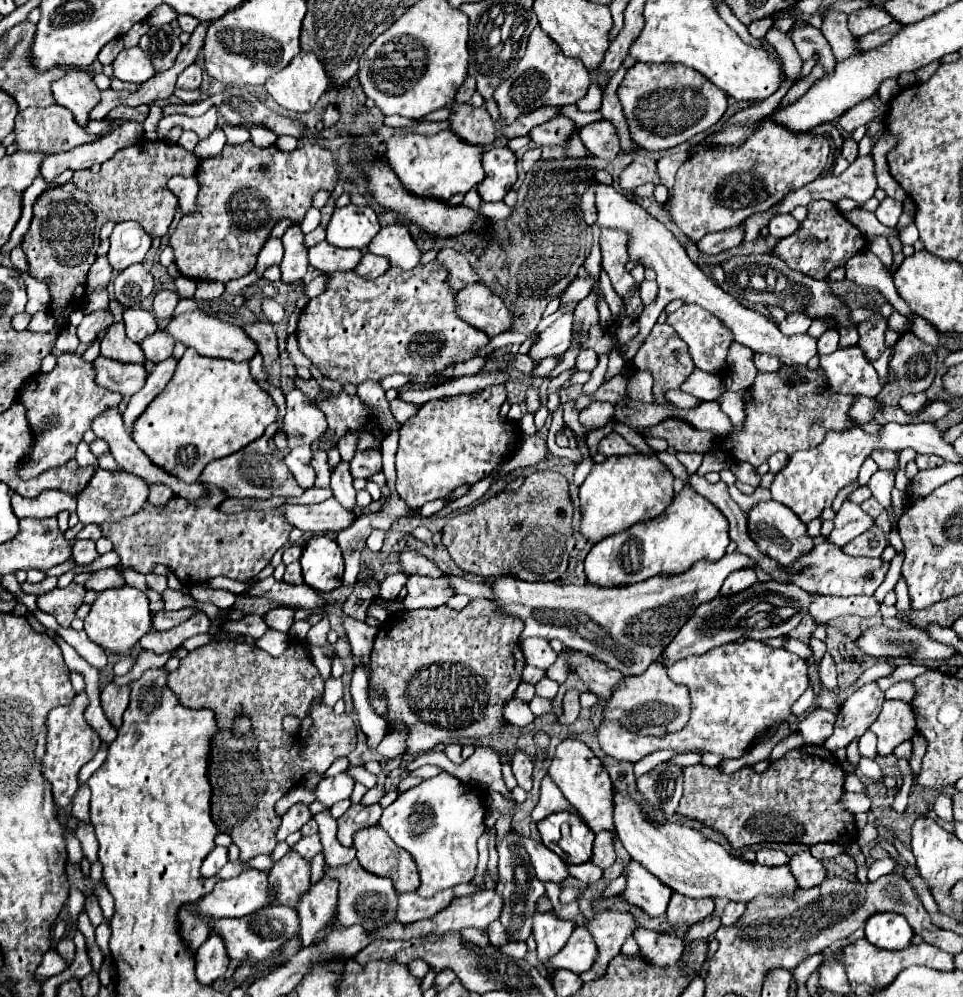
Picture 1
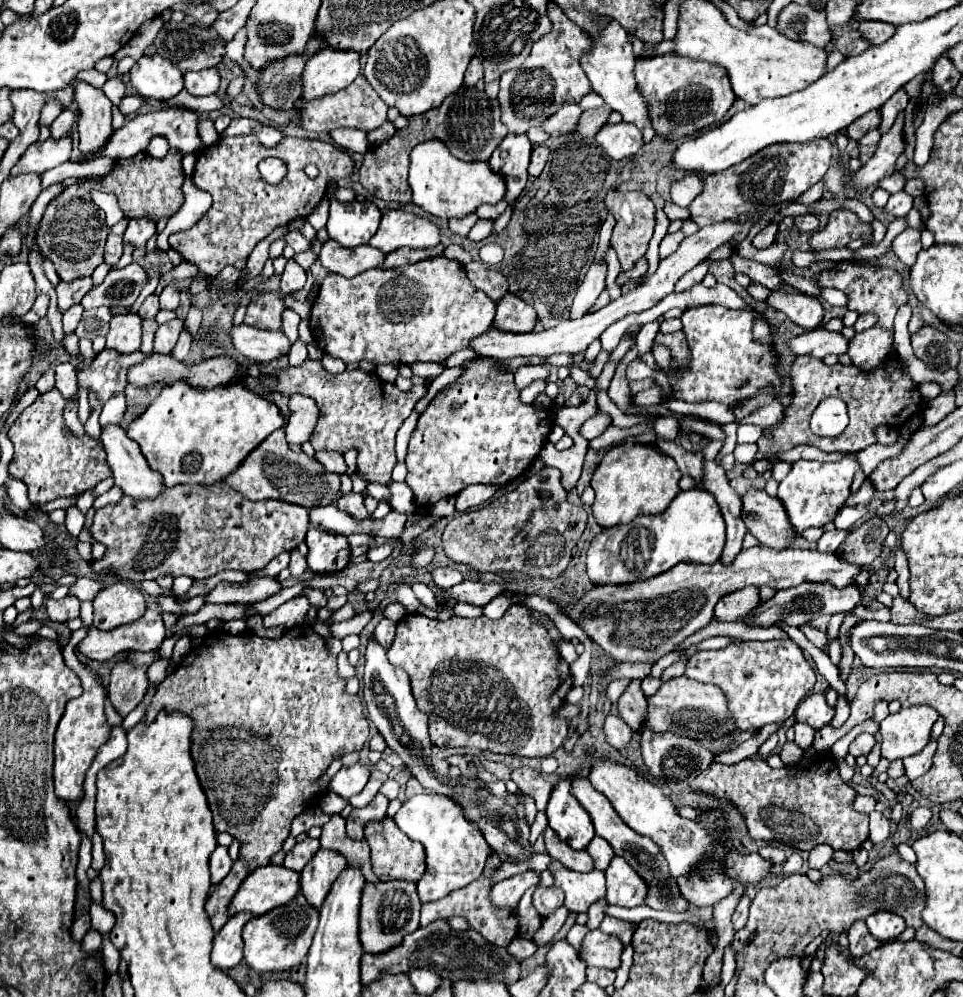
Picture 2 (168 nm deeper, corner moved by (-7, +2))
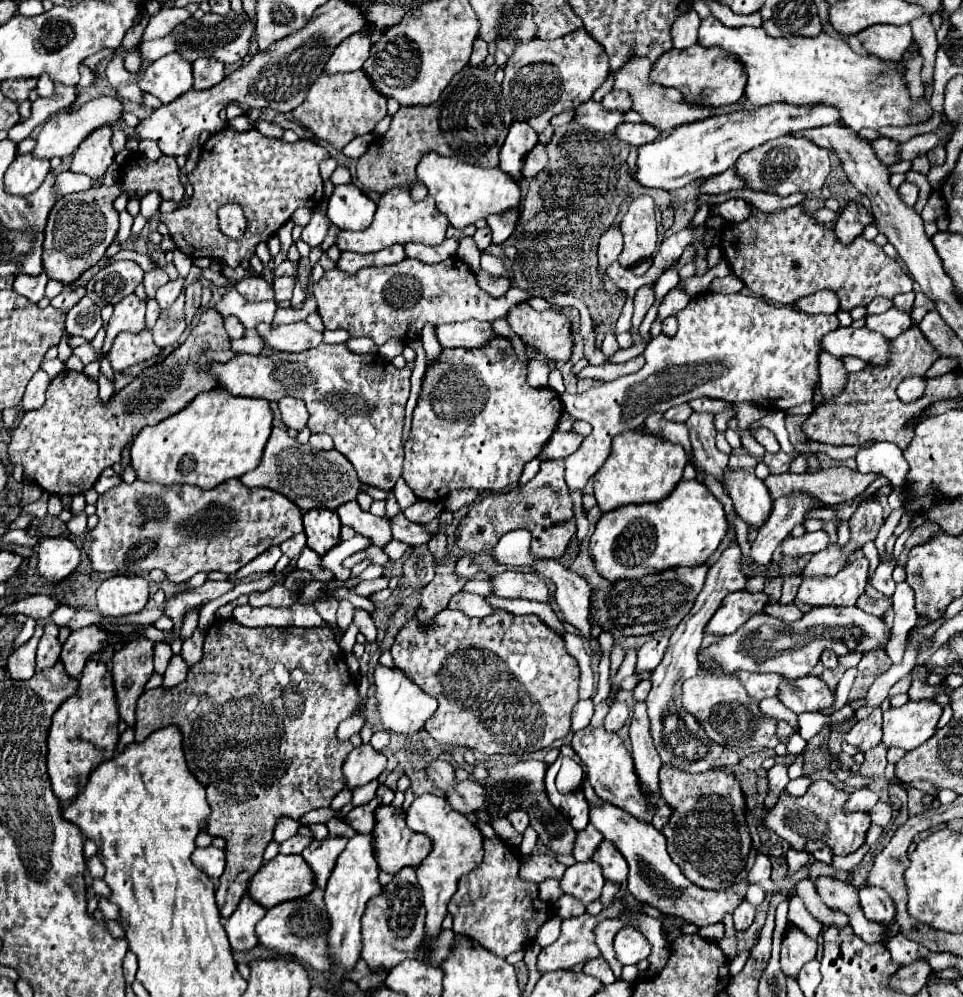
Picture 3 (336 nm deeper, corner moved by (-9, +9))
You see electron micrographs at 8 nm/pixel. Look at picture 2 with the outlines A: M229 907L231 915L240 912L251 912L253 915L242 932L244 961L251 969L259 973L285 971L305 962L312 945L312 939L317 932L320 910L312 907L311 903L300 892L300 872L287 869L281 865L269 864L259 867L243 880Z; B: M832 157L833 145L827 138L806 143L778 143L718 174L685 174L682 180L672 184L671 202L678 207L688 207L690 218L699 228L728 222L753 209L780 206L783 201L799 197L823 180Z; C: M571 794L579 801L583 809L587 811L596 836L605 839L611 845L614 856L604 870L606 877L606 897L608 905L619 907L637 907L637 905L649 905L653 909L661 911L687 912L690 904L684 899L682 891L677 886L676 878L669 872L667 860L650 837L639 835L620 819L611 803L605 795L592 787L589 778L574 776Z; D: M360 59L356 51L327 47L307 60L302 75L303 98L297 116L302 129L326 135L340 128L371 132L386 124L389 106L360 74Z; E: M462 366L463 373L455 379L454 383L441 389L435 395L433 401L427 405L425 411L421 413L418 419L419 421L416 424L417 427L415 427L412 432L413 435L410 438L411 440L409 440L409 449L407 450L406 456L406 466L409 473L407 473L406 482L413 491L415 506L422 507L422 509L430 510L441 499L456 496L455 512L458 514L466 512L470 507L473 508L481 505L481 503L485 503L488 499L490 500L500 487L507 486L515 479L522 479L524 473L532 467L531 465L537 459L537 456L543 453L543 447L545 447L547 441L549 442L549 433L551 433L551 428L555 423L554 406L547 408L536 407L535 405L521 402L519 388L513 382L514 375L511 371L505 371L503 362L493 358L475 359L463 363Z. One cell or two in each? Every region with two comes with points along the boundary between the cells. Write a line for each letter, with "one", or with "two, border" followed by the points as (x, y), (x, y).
A: two, border (299, 891), (284, 904), (272, 908), (263, 914), (253, 916)
B: two, border (696, 175), (703, 181), (703, 189), (688, 206)
C: two, border (614, 855), (616, 854), (621, 857), (642, 880), (647, 890), (643, 897), (644, 904)
D: two, border (360, 74), (348, 85), (335, 92), (302, 102)
E: two, border (500, 486), (481, 483), (469, 484), (456, 496)

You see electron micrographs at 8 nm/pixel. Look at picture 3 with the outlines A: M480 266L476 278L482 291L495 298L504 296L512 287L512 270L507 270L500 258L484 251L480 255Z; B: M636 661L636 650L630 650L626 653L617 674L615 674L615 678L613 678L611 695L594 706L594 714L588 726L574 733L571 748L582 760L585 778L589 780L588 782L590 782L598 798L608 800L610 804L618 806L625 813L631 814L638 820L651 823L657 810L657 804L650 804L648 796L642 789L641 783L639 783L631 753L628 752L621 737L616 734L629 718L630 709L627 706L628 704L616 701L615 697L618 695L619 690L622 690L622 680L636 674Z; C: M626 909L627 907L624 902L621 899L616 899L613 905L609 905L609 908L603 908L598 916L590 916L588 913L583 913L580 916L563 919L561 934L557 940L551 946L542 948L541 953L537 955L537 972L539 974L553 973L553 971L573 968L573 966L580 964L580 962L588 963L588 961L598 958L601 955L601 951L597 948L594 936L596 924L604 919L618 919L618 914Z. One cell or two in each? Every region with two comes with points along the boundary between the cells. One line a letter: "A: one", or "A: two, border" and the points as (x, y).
A: two, border (481, 269), (494, 276), (506, 276), (509, 278)
B: two, border (616, 701), (609, 708), (603, 721), (603, 726), (608, 731), (615, 733)
C: one

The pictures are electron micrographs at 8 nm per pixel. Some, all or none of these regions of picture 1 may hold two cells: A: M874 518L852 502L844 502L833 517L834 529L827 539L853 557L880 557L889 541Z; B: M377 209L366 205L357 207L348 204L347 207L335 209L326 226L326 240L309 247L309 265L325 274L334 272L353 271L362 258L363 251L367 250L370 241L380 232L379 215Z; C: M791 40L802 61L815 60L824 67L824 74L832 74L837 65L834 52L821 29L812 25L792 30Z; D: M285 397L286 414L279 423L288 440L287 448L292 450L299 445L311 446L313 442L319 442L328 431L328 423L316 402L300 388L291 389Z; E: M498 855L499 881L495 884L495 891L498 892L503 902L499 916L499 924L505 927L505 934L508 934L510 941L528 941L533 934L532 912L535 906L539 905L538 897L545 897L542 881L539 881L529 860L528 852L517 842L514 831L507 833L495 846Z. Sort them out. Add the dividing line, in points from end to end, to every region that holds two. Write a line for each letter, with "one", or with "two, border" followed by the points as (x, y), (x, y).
A: two, border (874, 523), (866, 531), (841, 546)
B: two, border (324, 240), (335, 246), (346, 249), (360, 249), (362, 251)
C: one
D: one
E: one

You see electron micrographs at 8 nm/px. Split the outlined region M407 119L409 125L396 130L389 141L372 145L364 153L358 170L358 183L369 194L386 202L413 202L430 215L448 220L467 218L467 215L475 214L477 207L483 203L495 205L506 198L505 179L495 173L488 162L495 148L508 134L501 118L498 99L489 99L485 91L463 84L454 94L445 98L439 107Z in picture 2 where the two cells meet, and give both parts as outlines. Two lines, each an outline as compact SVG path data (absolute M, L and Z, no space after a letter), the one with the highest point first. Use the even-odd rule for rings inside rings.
M463 84L454 94L449 95L439 107L423 114L409 116L409 125L396 130L395 135L379 145L372 145L364 153L358 170L358 183L376 199L386 202L413 202L412 189L408 183L411 150L423 141L438 139L447 150L460 161L472 163L488 162L495 148L508 134L501 118L498 99L489 99L485 91Z
M438 139L423 141L411 150L408 183L415 205L430 215L448 220L467 218L483 203L495 205L506 198L507 191L505 179L491 169L489 162L460 161Z

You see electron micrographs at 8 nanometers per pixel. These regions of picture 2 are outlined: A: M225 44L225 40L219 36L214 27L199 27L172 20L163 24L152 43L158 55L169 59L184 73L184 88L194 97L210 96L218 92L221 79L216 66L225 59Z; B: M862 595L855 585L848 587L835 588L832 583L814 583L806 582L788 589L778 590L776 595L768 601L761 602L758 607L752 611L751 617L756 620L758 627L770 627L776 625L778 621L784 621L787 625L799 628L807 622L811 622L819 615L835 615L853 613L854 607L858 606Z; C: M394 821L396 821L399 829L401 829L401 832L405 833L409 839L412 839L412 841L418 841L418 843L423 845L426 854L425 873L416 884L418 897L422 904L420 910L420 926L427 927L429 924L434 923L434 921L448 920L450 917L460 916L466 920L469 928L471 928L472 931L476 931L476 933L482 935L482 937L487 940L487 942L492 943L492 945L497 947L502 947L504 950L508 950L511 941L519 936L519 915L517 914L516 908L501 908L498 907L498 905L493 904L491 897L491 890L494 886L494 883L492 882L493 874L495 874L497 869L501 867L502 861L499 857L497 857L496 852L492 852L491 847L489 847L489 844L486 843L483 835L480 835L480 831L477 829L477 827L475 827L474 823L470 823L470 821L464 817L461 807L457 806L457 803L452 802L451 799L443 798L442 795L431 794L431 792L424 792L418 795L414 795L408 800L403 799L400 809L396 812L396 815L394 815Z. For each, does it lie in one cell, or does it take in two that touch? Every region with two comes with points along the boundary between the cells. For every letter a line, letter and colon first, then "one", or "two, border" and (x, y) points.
A: two, border (215, 67), (210, 66), (198, 70), (188, 70), (184, 74)
B: one
C: two, border (492, 852), (486, 858), (483, 870), (479, 876), (445, 896), (422, 904)

